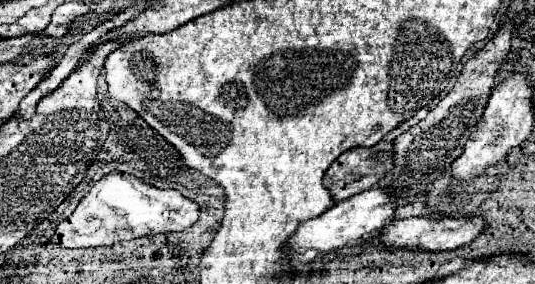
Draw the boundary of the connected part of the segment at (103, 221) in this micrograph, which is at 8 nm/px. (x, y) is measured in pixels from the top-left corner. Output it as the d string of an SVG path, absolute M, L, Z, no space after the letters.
M112 171L92 185L68 219L58 223L50 243L60 247L114 245L144 235L184 231L198 221L198 215L198 205L186 199L180 191L158 189L130 173Z

